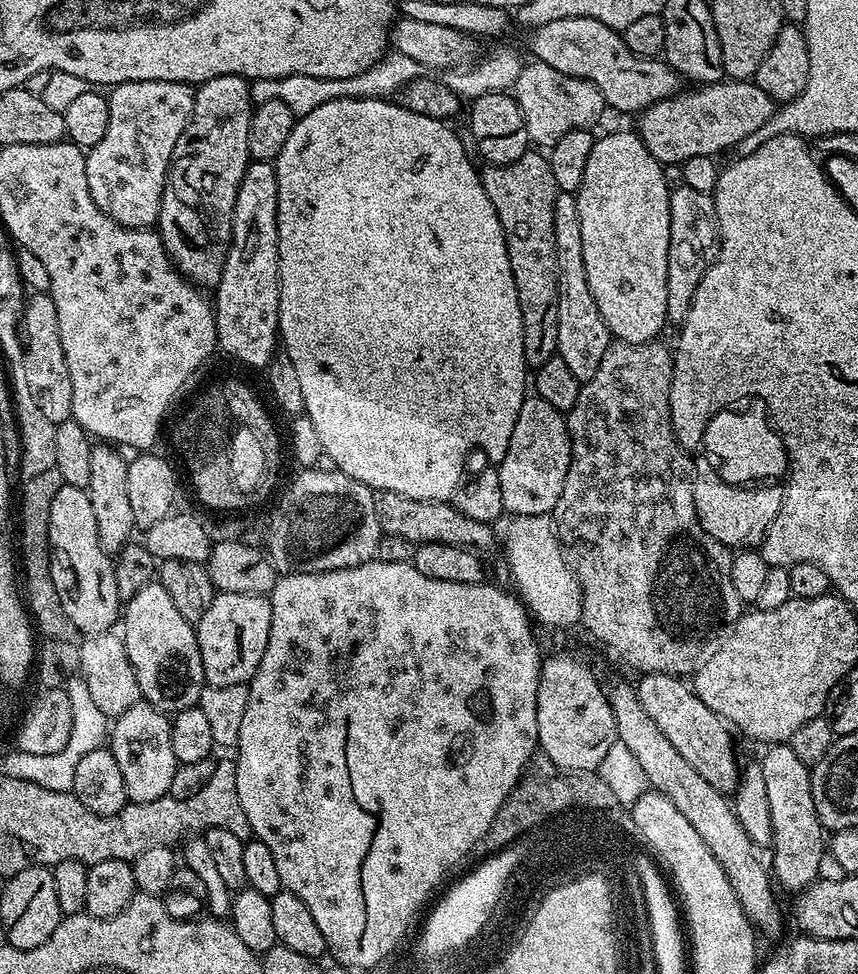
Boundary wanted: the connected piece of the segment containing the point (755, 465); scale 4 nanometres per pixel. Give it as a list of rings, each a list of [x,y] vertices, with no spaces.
[[[755,398],[719,411],[707,424],[702,446],[714,461],[719,476],[728,484],[750,486],[772,482],[781,479],[790,466],[784,441],[773,426],[765,405]]]

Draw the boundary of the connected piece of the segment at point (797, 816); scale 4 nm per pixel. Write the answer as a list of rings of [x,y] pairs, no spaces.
[[[787,743],[773,744],[765,752],[768,753],[759,763],[762,766],[762,778],[766,778],[766,798],[770,798],[770,872],[779,887],[781,884],[784,888],[799,890],[817,879],[818,862],[822,862],[826,854],[826,829],[818,822],[818,814],[814,810],[809,765],[804,764]]]

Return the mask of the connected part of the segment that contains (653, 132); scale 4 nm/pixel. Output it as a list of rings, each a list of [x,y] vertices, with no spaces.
[[[723,79],[719,84],[705,84],[691,89],[693,92],[681,90],[676,95],[659,100],[639,113],[640,128],[638,135],[641,142],[650,150],[650,154],[661,166],[676,164],[684,165],[690,158],[702,158],[703,156],[719,157],[719,152],[735,149],[742,138],[754,134],[754,130],[759,130],[765,122],[770,122],[770,118],[776,112],[777,101],[766,94],[752,80],[730,80]]]

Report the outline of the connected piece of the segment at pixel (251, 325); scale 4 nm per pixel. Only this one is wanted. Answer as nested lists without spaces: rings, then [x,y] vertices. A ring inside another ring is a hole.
[[[269,161],[249,163],[238,186],[232,219],[232,251],[228,253],[222,278],[214,295],[216,342],[219,351],[229,352],[252,368],[267,369],[278,348],[280,331],[280,251],[278,250],[278,182]]]

